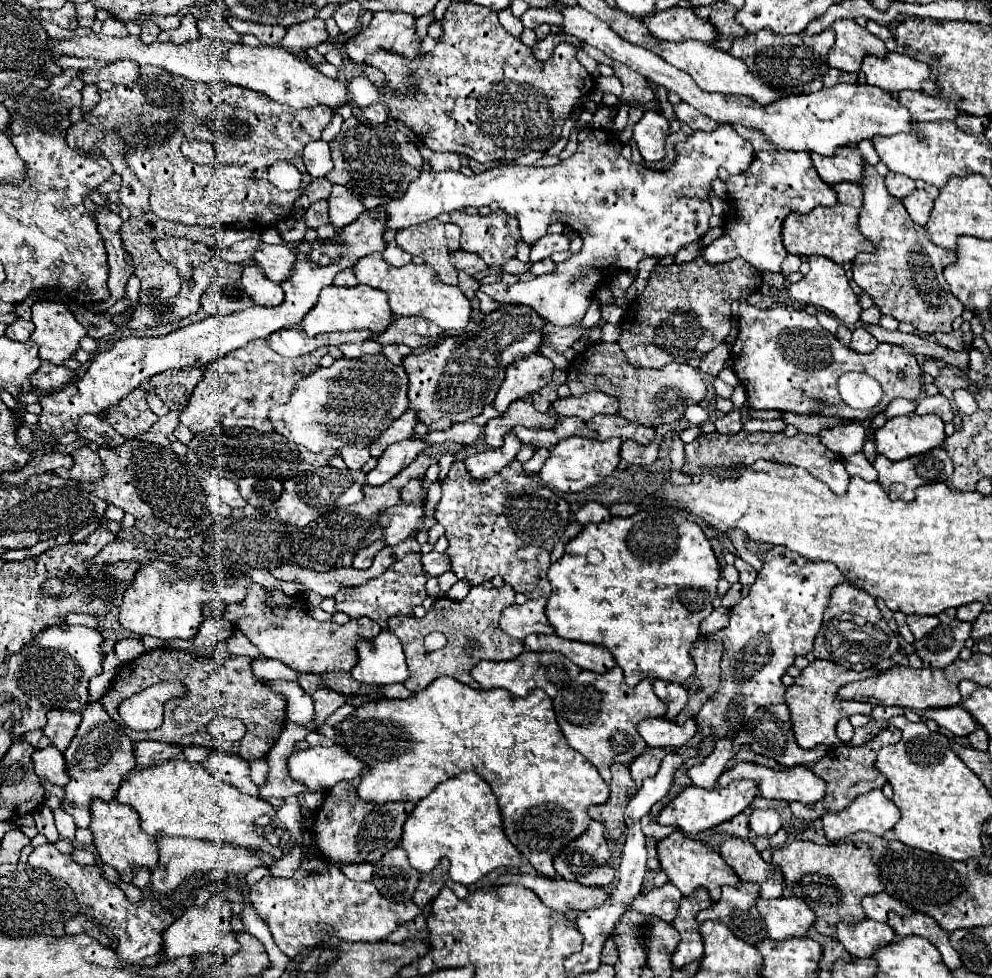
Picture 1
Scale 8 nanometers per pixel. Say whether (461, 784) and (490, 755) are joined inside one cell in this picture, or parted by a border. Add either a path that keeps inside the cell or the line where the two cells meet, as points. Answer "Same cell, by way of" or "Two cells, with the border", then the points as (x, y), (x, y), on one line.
Two cells, with the border (434, 789), (436, 785), (459, 775), (461, 772), (474, 771), (474, 773), (477, 773), (482, 779), (486, 780), (486, 783), (492, 788), (492, 793)

